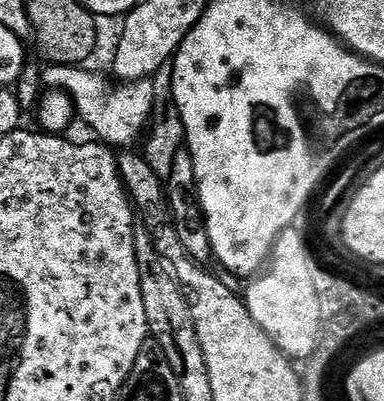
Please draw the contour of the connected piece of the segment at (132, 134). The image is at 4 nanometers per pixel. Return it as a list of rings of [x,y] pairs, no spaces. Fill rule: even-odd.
[[[49,65],[44,68],[43,83],[46,88],[66,91],[73,98],[73,109],[78,120],[81,119],[94,131],[100,142],[113,149],[129,149],[137,138],[150,126],[149,114],[153,111],[153,102],[157,99],[157,91],[153,88],[152,78],[140,79],[134,83],[121,83],[117,87],[109,87],[104,74],[85,71],[81,65],[63,67]]]

